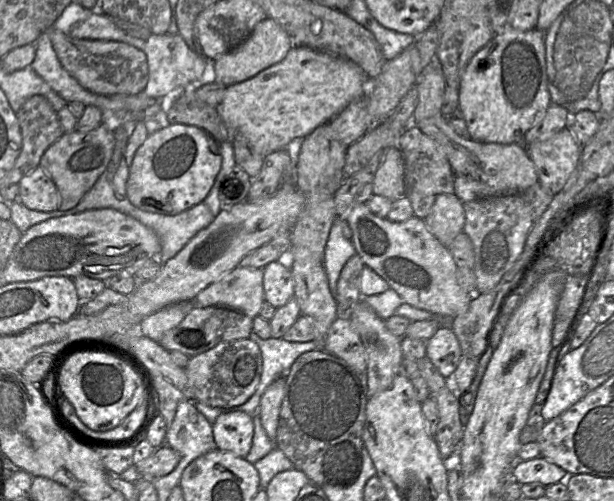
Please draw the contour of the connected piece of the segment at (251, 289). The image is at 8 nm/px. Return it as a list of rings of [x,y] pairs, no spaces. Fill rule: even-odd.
[[[238,265],[195,297],[200,307],[222,306],[251,318],[259,315],[264,299],[263,269]]]

